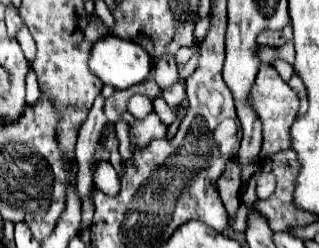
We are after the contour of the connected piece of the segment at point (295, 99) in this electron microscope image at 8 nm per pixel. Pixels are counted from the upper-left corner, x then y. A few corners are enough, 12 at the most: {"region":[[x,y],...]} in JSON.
{"region":[[272,64],[250,96],[264,126],[260,156],[290,148],[300,96]]}

